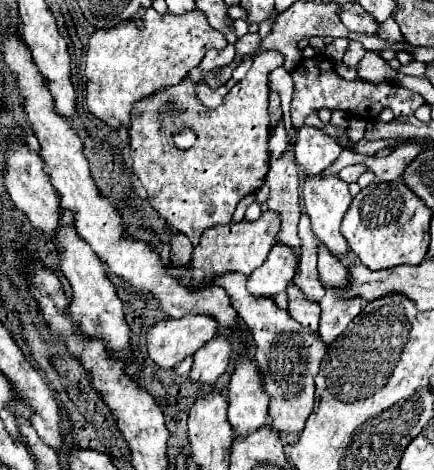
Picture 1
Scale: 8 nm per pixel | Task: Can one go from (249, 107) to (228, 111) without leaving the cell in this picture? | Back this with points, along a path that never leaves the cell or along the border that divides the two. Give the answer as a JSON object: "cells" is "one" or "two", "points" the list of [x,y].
{"cells":"one","points":[[239,116]]}

